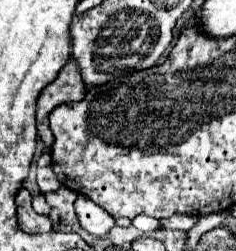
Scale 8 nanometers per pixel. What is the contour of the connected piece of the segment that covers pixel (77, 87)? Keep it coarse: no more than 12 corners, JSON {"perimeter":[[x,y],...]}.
{"perimeter":[[70,61],[40,93],[38,135],[50,147],[48,113],[82,101],[86,85],[78,63]]}

